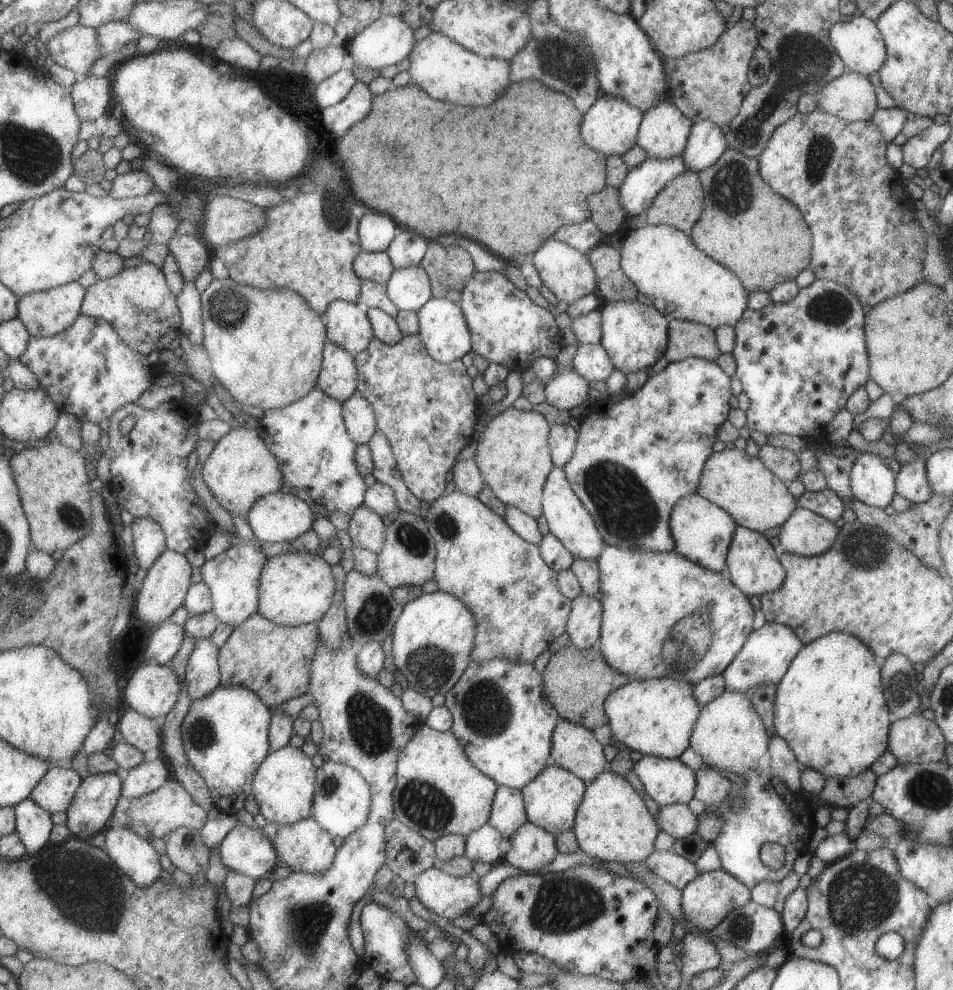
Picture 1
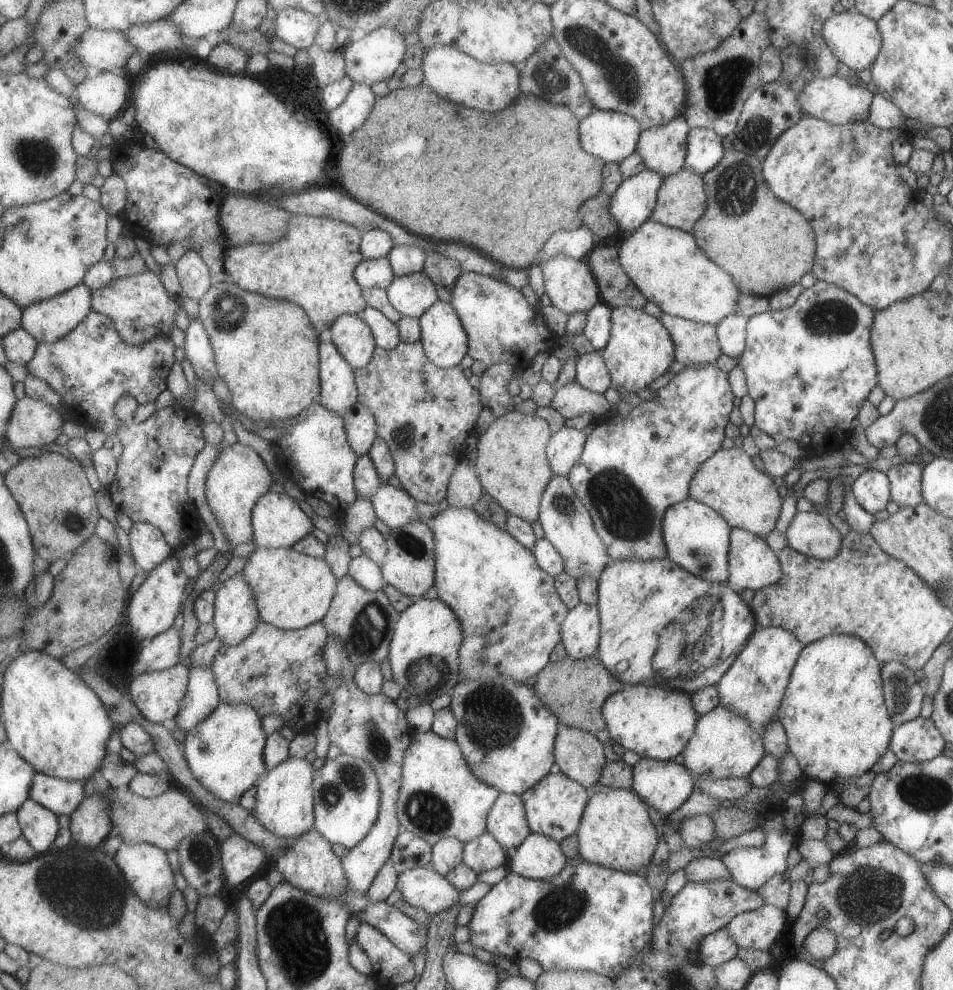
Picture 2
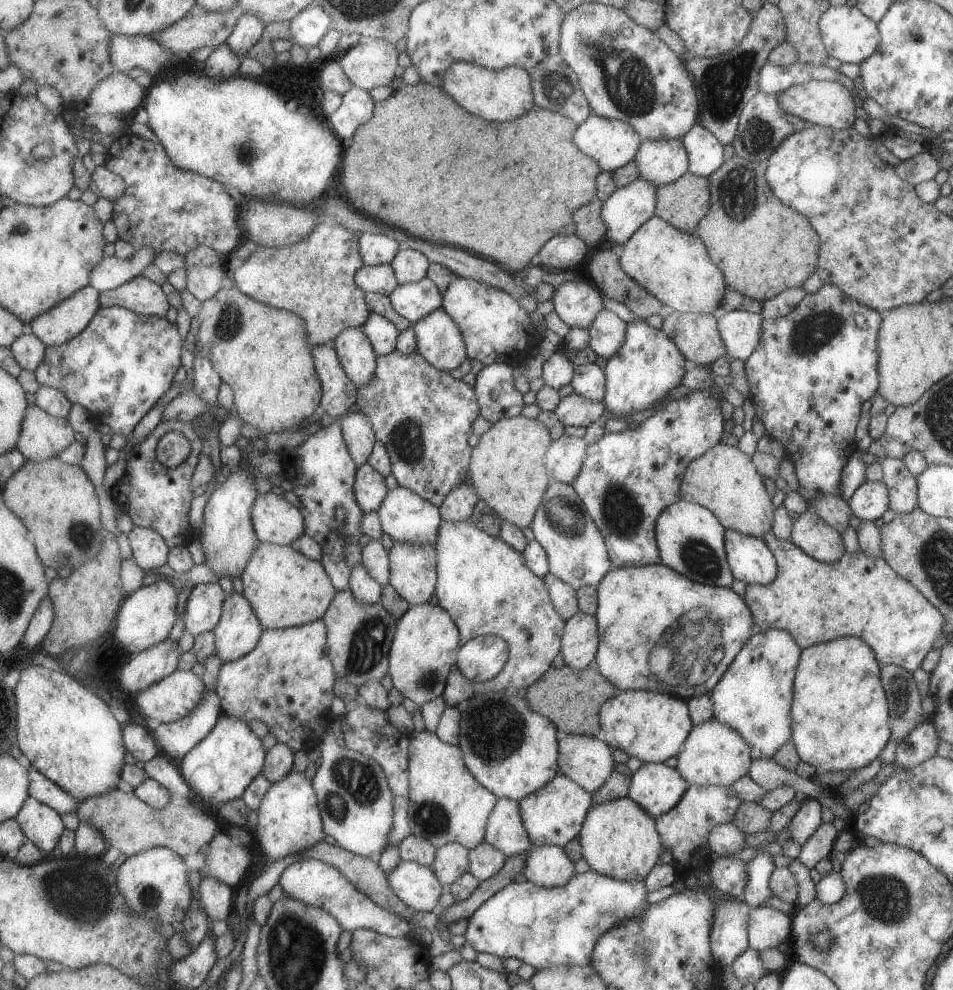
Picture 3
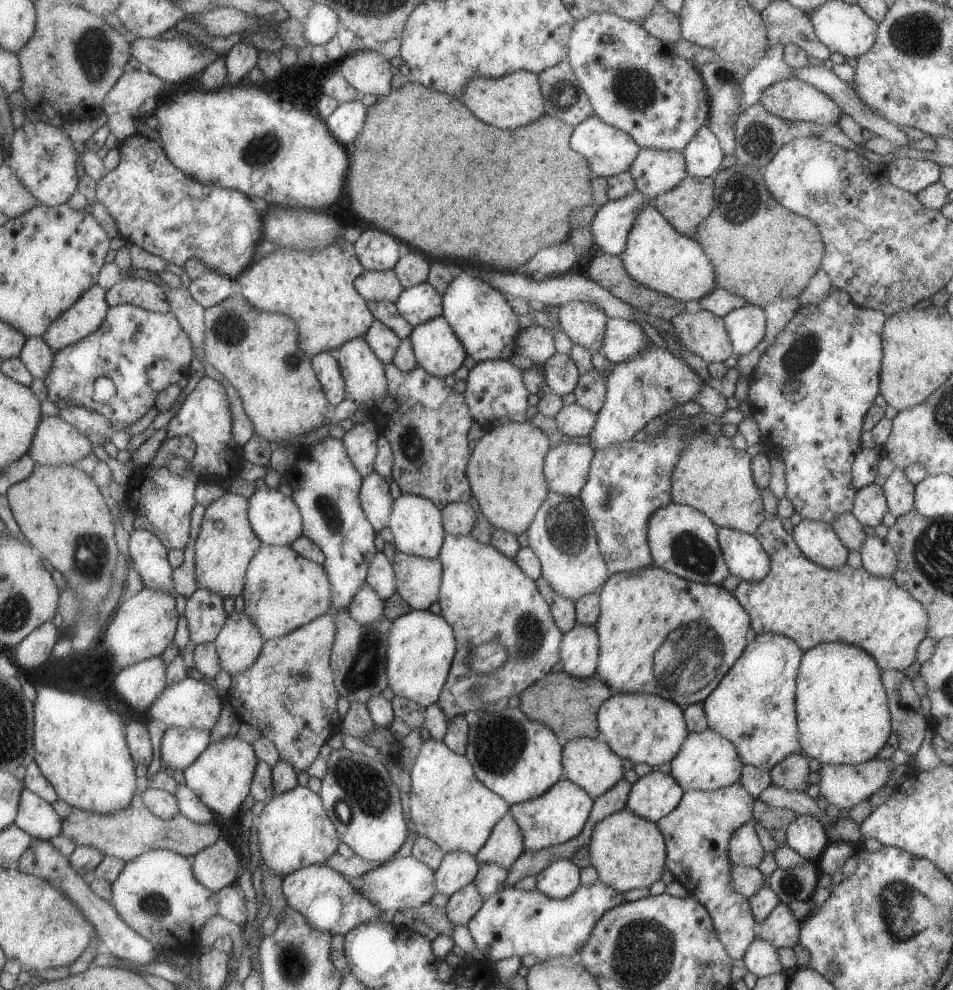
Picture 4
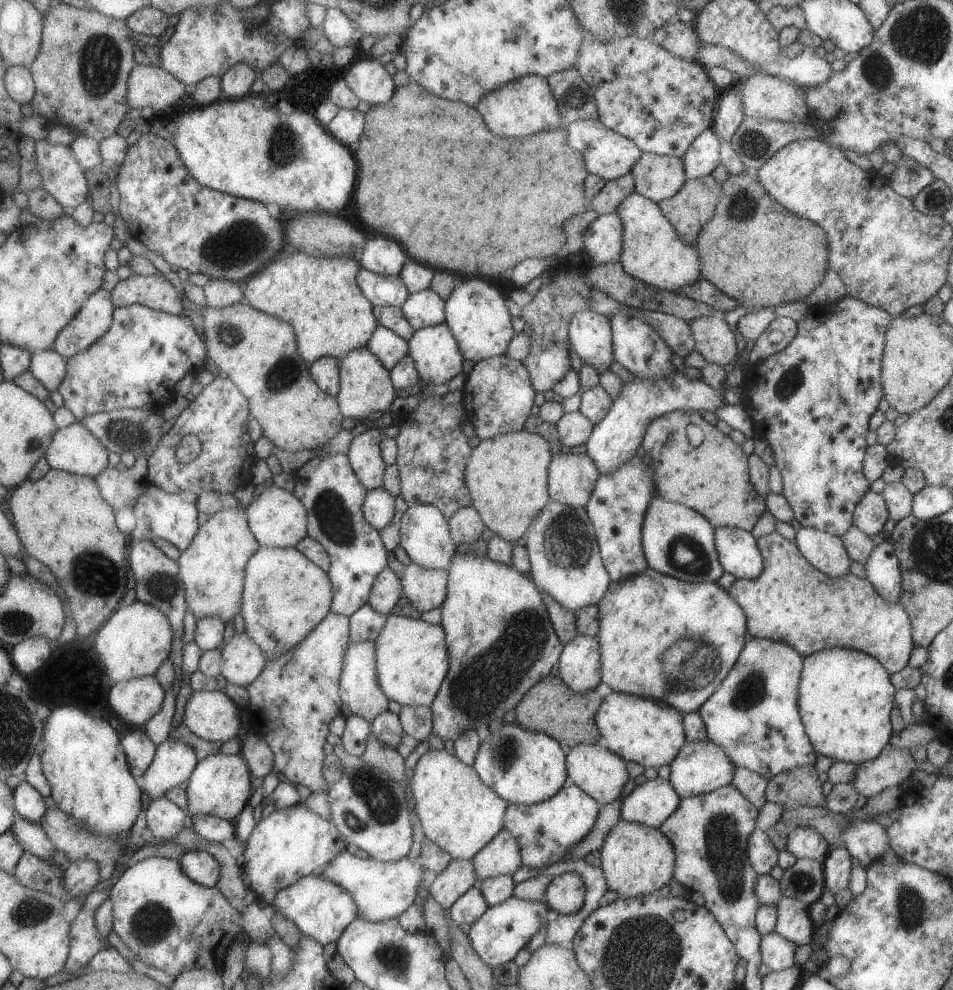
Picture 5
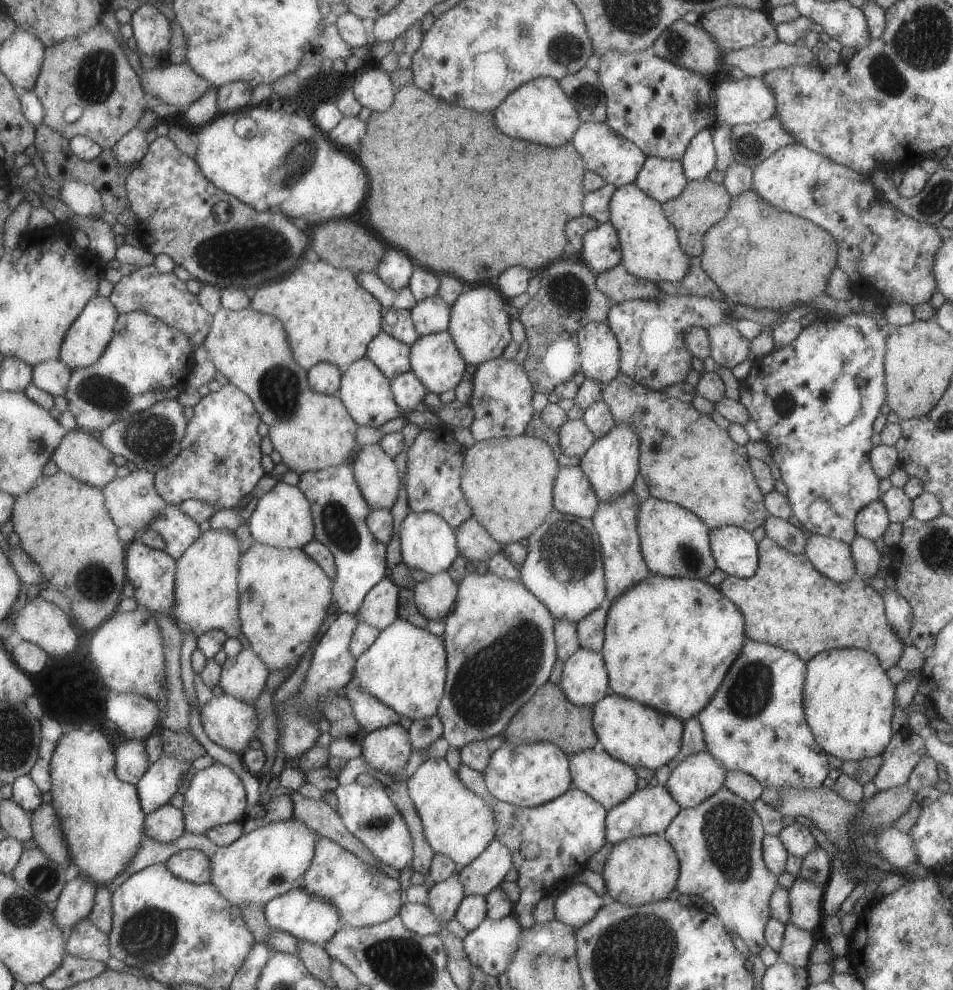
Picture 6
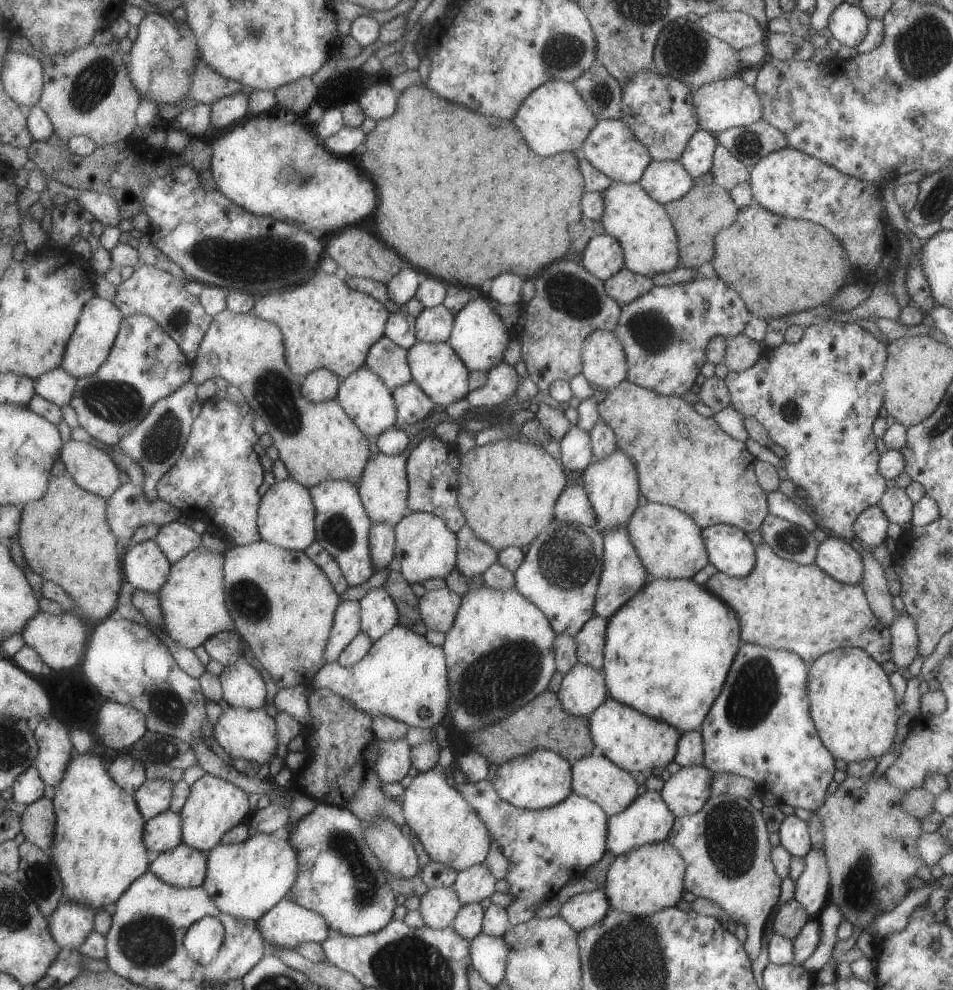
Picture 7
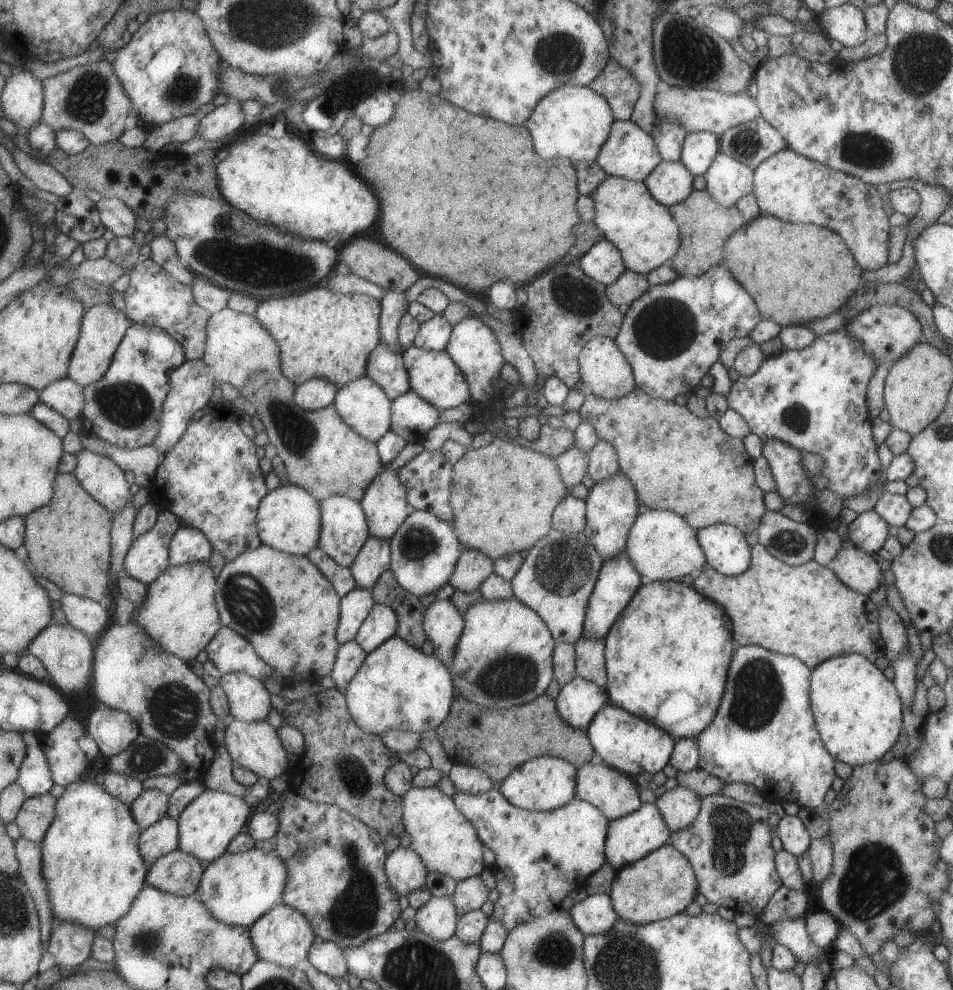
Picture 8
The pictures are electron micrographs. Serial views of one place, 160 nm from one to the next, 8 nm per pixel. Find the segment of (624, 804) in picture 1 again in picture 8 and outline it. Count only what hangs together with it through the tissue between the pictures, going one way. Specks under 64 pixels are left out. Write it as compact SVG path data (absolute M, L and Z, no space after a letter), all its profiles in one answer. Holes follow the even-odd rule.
M666 844L619 869L608 896L618 919L648 924L684 912L695 894L698 894L697 884L689 862L673 846Z

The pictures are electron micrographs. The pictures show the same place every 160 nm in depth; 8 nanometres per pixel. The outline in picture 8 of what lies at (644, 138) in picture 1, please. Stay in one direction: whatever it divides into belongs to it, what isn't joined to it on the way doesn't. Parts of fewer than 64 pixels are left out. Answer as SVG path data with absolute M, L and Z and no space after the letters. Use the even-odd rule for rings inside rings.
M662 161L643 180L649 195L669 207L685 200L692 192L692 175L680 161Z

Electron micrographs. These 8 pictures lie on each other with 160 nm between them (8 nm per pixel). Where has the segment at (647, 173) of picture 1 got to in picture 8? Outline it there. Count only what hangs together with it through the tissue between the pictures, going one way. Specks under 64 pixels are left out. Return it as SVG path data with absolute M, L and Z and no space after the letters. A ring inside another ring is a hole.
M607 240L593 244L579 258L579 268L588 278L605 287L615 282L626 270L619 250Z

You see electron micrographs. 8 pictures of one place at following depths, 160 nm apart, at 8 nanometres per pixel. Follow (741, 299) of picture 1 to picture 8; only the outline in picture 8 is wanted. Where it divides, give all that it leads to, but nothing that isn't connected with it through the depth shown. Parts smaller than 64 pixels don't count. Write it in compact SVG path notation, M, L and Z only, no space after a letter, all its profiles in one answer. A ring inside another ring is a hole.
M607 176L590 196L595 206L592 222L602 239L619 250L626 270L646 276L675 255L680 242L677 224L669 215L668 207L649 195L644 182Z

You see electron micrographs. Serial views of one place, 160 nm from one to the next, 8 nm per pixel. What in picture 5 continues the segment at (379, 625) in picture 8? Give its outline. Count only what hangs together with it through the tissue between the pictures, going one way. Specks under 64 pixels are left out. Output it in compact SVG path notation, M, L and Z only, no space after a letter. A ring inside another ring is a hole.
M387 566L373 580L367 604L377 614L387 616L402 594L400 578Z

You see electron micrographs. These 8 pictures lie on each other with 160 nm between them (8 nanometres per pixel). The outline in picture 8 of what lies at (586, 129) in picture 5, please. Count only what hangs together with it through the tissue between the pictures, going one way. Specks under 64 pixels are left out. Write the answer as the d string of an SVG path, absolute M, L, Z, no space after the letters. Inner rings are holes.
M613 120L609 133L594 161L606 176L625 178L635 182L643 182L647 174L662 162L659 152L651 140L651 136L638 128L631 120Z

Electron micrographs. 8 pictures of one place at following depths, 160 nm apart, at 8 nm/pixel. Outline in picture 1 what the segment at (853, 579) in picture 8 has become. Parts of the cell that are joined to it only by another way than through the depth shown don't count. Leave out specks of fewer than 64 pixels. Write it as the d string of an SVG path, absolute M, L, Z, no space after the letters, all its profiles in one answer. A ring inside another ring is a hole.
M796 507L779 526L777 540L784 553L816 556L826 552L837 536L837 528L829 520Z

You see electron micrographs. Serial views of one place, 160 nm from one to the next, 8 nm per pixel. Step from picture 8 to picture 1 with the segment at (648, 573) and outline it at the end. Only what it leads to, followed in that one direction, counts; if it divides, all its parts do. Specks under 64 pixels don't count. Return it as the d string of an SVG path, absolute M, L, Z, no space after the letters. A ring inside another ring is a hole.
M696 493L683 496L673 506L669 516L669 529L675 552L710 572L724 573L725 558L735 528L735 520L723 508Z

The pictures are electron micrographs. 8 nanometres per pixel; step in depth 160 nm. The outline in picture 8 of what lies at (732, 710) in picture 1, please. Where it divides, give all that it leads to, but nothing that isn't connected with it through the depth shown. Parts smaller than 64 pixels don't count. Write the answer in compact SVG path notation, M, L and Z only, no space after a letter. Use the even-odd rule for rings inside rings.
M677 784L671 790L665 790L656 798L654 804L663 816L670 834L687 828L699 813L701 796L689 788Z

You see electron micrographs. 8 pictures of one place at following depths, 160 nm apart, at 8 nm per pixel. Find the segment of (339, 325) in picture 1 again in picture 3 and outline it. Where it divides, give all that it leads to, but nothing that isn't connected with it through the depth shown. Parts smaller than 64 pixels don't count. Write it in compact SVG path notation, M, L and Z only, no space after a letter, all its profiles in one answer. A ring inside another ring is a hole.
M360 327L341 330L330 343L347 378L356 387L366 385L376 369L376 354Z

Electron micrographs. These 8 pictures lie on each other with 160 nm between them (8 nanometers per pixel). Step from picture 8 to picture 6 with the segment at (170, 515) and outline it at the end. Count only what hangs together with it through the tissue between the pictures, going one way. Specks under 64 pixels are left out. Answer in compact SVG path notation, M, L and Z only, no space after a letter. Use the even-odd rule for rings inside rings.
M133 540L127 546L128 578L135 588L133 596L137 597L142 608L150 612L163 611L174 617L174 606L176 605L176 584L178 580L178 560L167 551L159 550L145 543Z

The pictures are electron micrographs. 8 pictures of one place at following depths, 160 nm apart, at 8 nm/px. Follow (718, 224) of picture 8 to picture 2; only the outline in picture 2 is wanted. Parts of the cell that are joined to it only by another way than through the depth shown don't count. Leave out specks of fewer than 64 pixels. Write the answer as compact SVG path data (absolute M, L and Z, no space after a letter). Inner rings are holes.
M683 168L663 178L650 219L691 233L705 207L706 194L701 175Z

